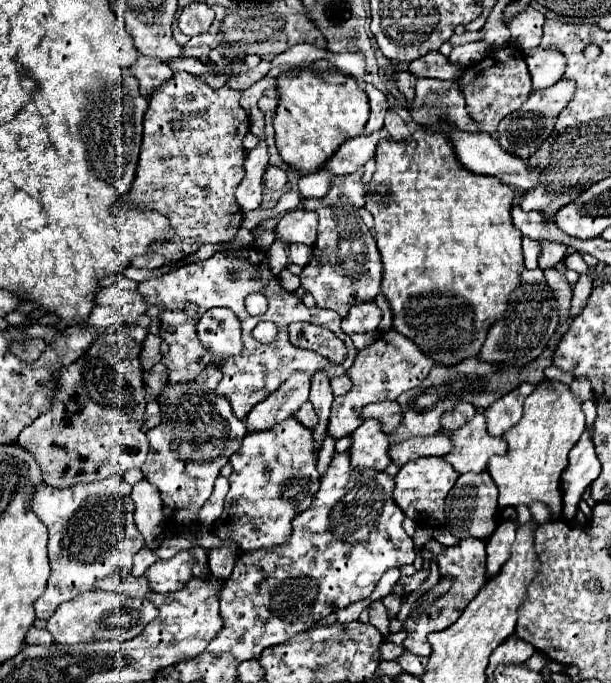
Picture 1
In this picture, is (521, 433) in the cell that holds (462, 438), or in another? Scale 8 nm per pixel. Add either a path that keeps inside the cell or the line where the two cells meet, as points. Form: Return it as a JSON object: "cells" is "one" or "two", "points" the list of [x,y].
{"cells":"two","points":[[486,470],[491,457],[504,455],[504,452],[507,451],[507,443],[502,438]]}

